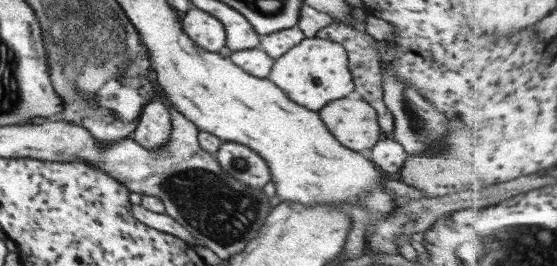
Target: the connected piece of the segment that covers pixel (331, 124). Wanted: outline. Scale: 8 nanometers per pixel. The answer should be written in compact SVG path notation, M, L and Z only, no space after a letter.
M337 99L327 103L318 113L327 130L355 152L369 150L383 138L378 114L366 100Z

